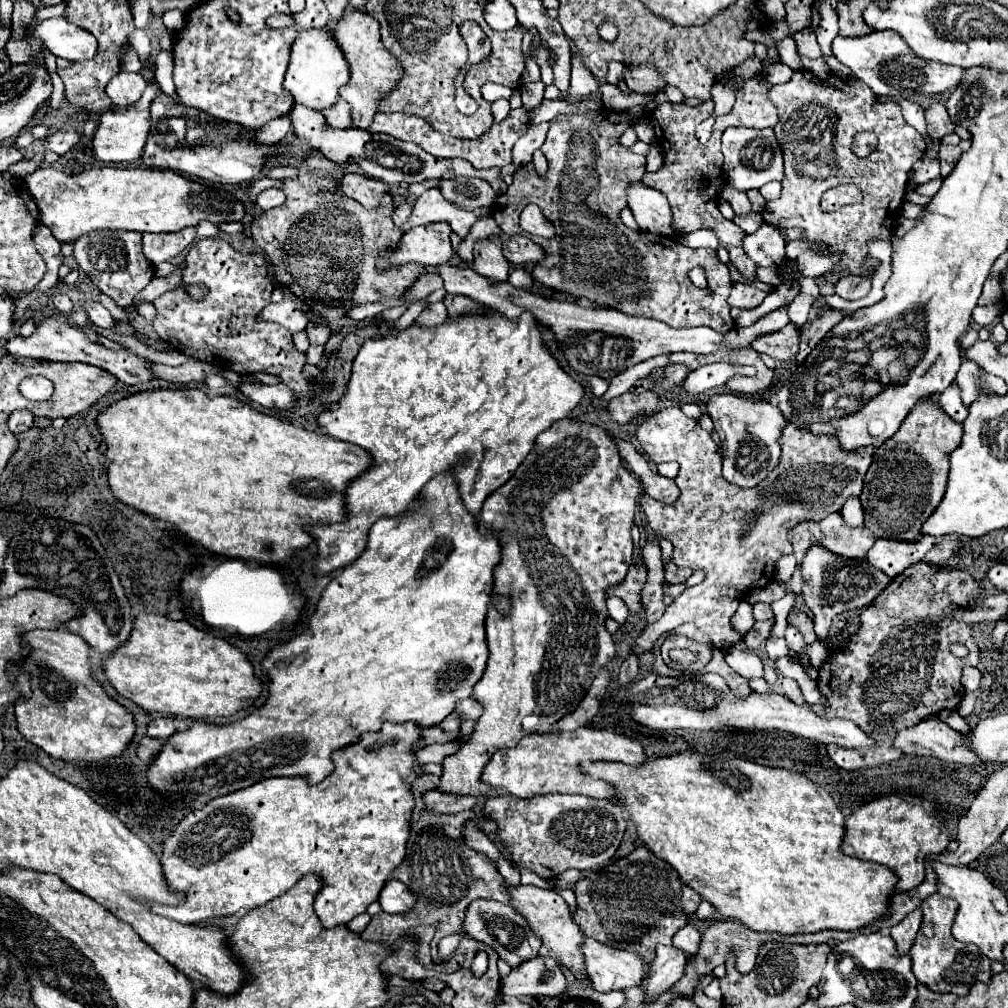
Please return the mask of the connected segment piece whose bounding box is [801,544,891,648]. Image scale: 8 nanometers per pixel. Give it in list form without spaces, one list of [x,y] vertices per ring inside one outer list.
[[[813,544],[803,562],[801,562],[801,574],[803,574],[803,600],[807,604],[807,608],[813,612],[813,622],[815,622],[815,634],[817,640],[827,644],[827,648],[831,646],[829,640],[829,626],[831,620],[845,610],[859,610],[867,604],[871,604],[883,590],[885,586],[891,582],[891,578],[887,578],[881,570],[873,568],[867,558],[845,558],[839,554],[833,554],[829,550],[825,550],[819,544]]]

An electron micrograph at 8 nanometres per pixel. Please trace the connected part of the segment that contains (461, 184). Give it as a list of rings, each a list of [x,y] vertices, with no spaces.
[[[455,178],[455,180],[443,180],[441,182],[441,194],[445,194],[445,200],[465,206],[467,210],[477,210],[483,206],[495,204],[495,190],[489,182],[477,180],[477,178]]]

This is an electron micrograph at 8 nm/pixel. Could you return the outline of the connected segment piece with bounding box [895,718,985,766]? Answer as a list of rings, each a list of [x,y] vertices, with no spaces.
[[[927,718],[927,722],[919,722],[919,726],[901,730],[895,736],[895,748],[905,750],[905,754],[935,756],[947,762],[985,766],[977,754],[971,754],[965,736],[949,728],[939,718]]]

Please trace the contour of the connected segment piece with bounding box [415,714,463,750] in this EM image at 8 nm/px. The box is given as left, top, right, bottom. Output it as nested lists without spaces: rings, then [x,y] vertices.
[[[451,714],[451,718],[443,720],[439,726],[433,726],[431,730],[421,730],[421,742],[415,750],[427,746],[427,744],[445,744],[453,742],[461,734],[461,714]]]

